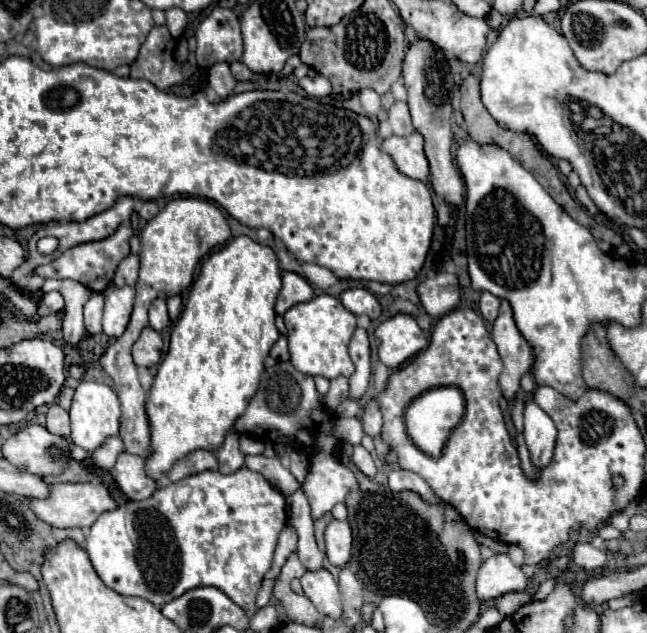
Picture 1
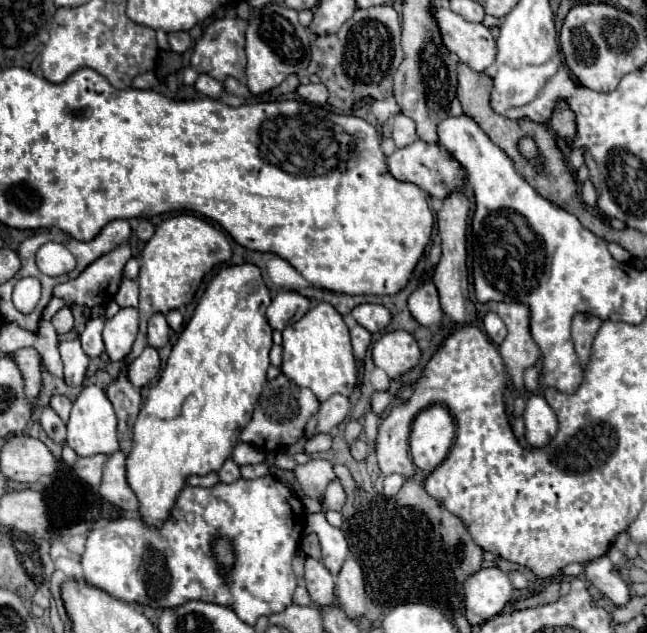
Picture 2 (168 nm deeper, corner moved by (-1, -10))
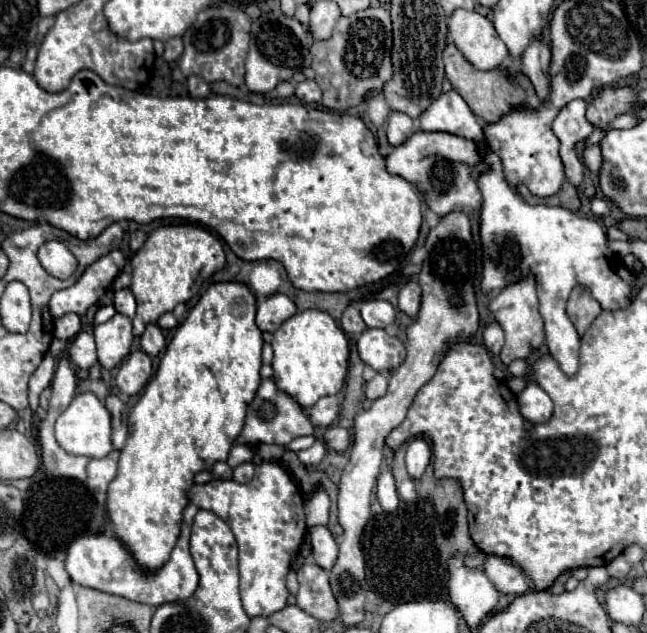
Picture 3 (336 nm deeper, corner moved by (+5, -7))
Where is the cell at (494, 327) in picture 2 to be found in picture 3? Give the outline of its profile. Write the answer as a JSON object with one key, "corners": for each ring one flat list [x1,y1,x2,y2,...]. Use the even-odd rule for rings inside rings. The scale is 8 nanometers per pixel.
{"corners":[[491,322,485,326,483,330,483,342,487,346,487,350,491,350,493,354,499,354,503,342,505,342,505,334,503,334,503,328,497,324,497,322]]}

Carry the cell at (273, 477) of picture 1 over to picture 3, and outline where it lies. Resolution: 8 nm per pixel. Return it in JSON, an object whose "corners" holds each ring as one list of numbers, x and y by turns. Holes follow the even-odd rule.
{"corners":[[251,462,239,464,239,466,233,470,233,480,237,480,237,482,249,482,251,478,253,478,253,464,251,464]]}

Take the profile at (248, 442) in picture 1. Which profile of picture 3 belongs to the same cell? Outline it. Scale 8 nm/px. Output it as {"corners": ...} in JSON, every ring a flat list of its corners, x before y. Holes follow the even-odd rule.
{"corners":[[233,444,231,452,229,452,229,458,227,458,227,464,231,468,243,464,243,462,251,462,255,456,255,450,251,446,245,446,245,444]]}

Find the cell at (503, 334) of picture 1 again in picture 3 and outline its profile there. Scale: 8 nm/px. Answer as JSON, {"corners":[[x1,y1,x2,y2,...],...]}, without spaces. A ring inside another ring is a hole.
{"corners":[[527,276,525,280,503,288,497,296,491,298,489,310,493,312,495,320,501,324,505,332,505,346,499,354,505,366,509,366,513,360,527,360,543,344,543,320,539,314,539,302,537,302,533,276]]}

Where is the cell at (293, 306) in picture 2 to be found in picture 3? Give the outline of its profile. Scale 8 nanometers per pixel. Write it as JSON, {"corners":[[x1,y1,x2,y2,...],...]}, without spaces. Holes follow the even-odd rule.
{"corners":[[273,294,267,296,259,306,257,306,257,326,267,332,275,332,289,316,297,312,295,302,285,296,285,294]]}

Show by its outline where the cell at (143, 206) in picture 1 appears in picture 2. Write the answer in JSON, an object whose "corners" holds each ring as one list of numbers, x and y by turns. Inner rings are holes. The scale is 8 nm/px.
{"corners":[[139,219,137,225,135,225,135,233,137,233,137,237,139,237,143,243,147,243,147,241,151,239,153,231,155,231,155,227,153,227,147,219]]}

